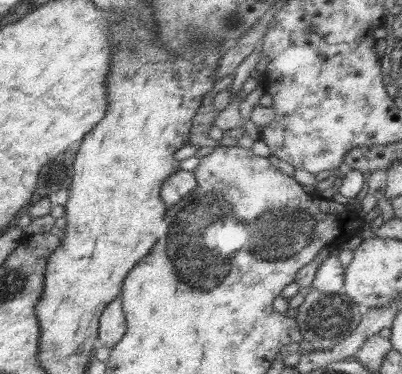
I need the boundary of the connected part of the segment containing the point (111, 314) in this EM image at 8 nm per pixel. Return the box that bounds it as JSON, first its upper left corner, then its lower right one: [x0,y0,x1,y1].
[98,296,127,348]

